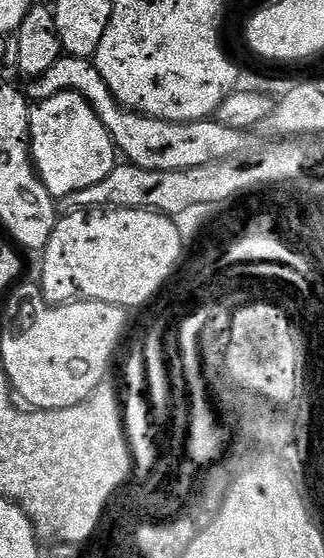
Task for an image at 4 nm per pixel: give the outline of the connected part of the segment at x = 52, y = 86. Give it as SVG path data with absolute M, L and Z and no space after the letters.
M62 55L58 62L45 74L34 77L25 88L28 101L38 102L53 98L59 92L76 92L91 104L91 109L101 118L105 130L109 130L116 149L123 152L130 163L154 172L184 172L223 160L234 160L237 154L248 151L248 133L234 132L229 126L220 124L218 119L191 120L188 124L158 120L152 116L140 116L138 112L124 110L109 90L105 78L95 69L94 63L85 58Z

